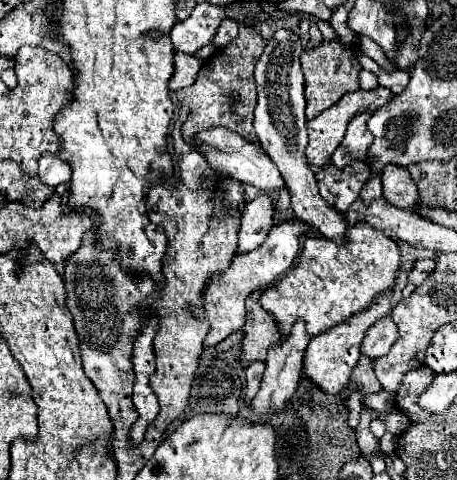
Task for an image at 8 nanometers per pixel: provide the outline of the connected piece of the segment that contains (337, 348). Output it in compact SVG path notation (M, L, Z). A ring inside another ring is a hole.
M387 292L385 296L381 296L381 300L377 300L377 304L373 304L373 308L369 308L369 312L361 312L361 316L353 316L353 320L349 320L349 324L339 324L337 328L325 332L325 336L315 336L309 342L309 346L305 350L305 356L303 356L303 376L307 380L311 380L313 384L317 384L325 394L341 392L347 386L353 368L357 366L357 360L361 356L359 346L361 346L361 340L363 340L365 332L369 330L369 326L375 320L389 314L391 294L393 292Z

